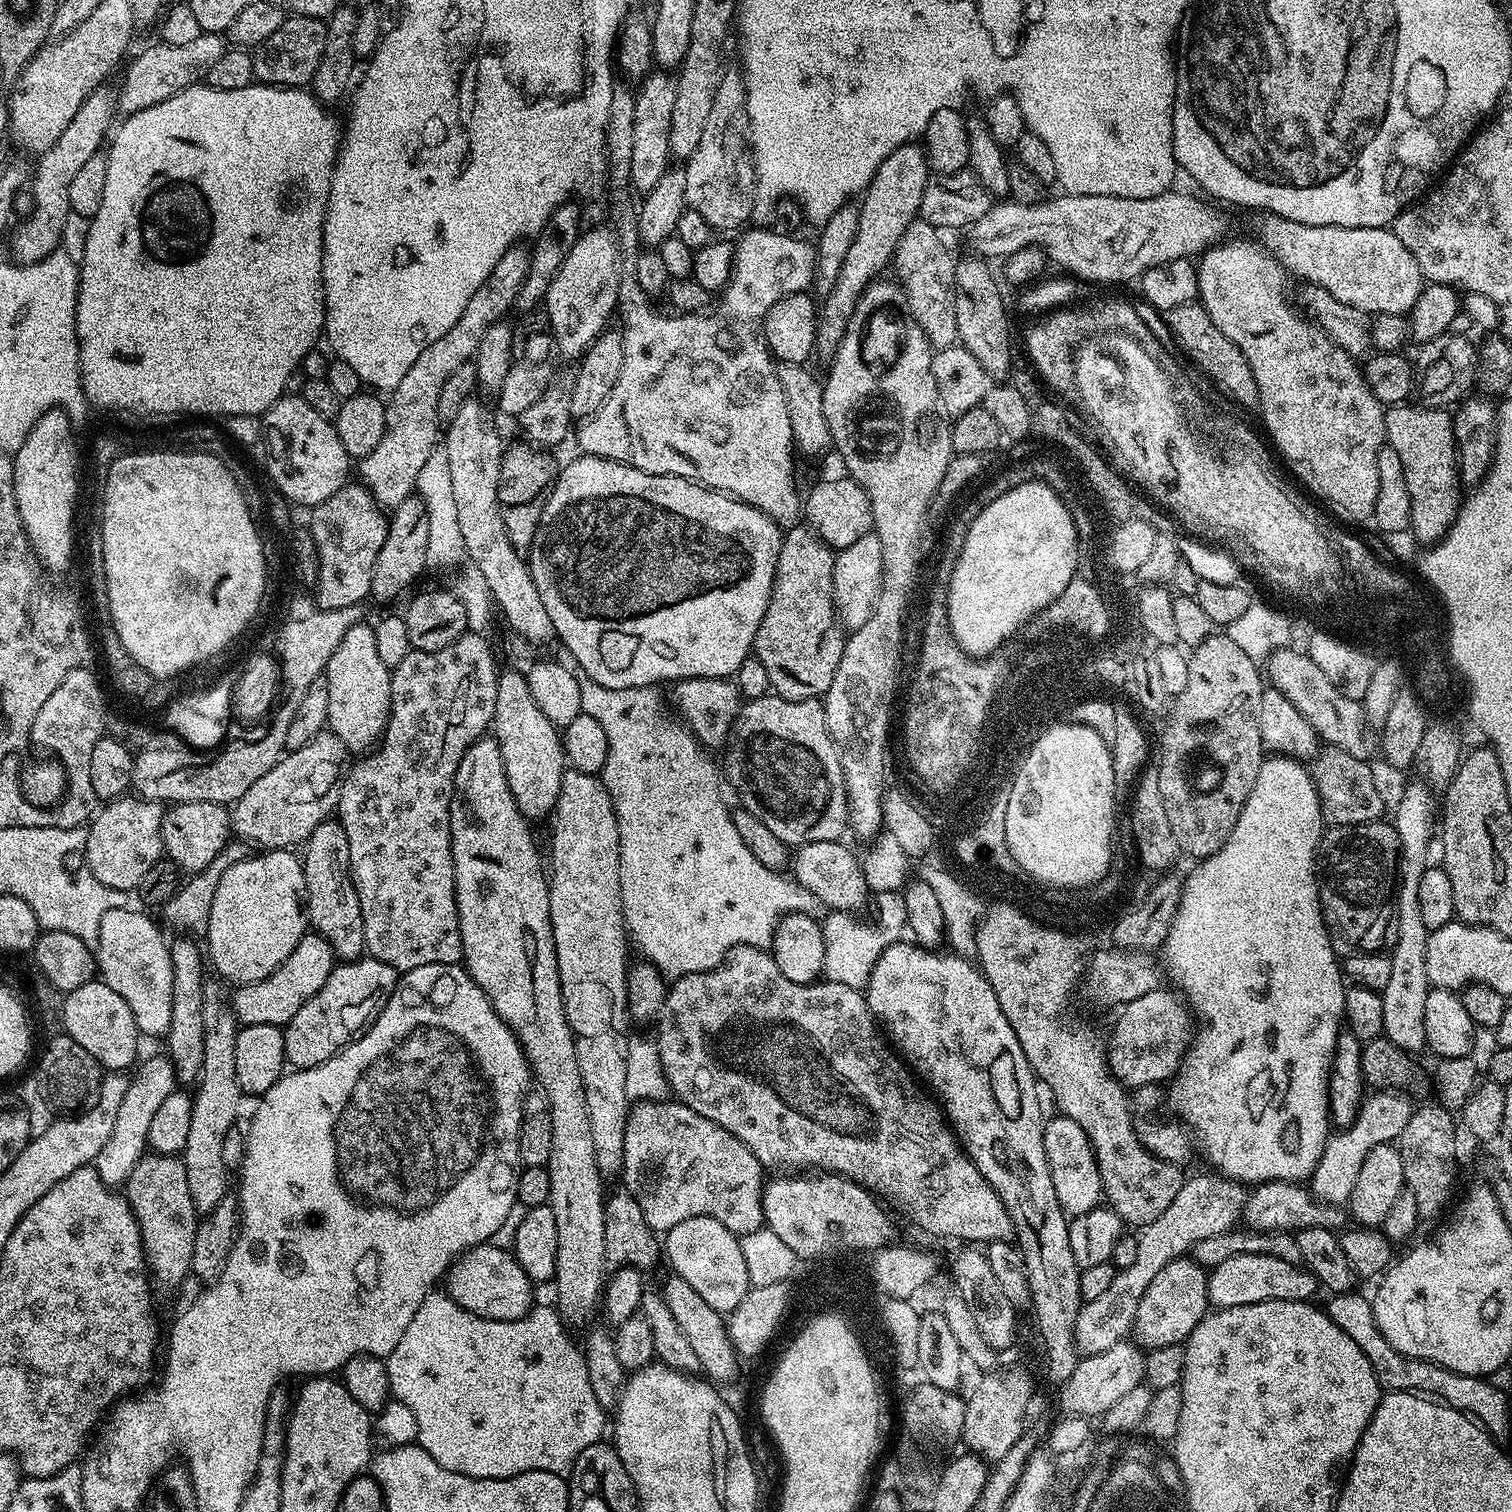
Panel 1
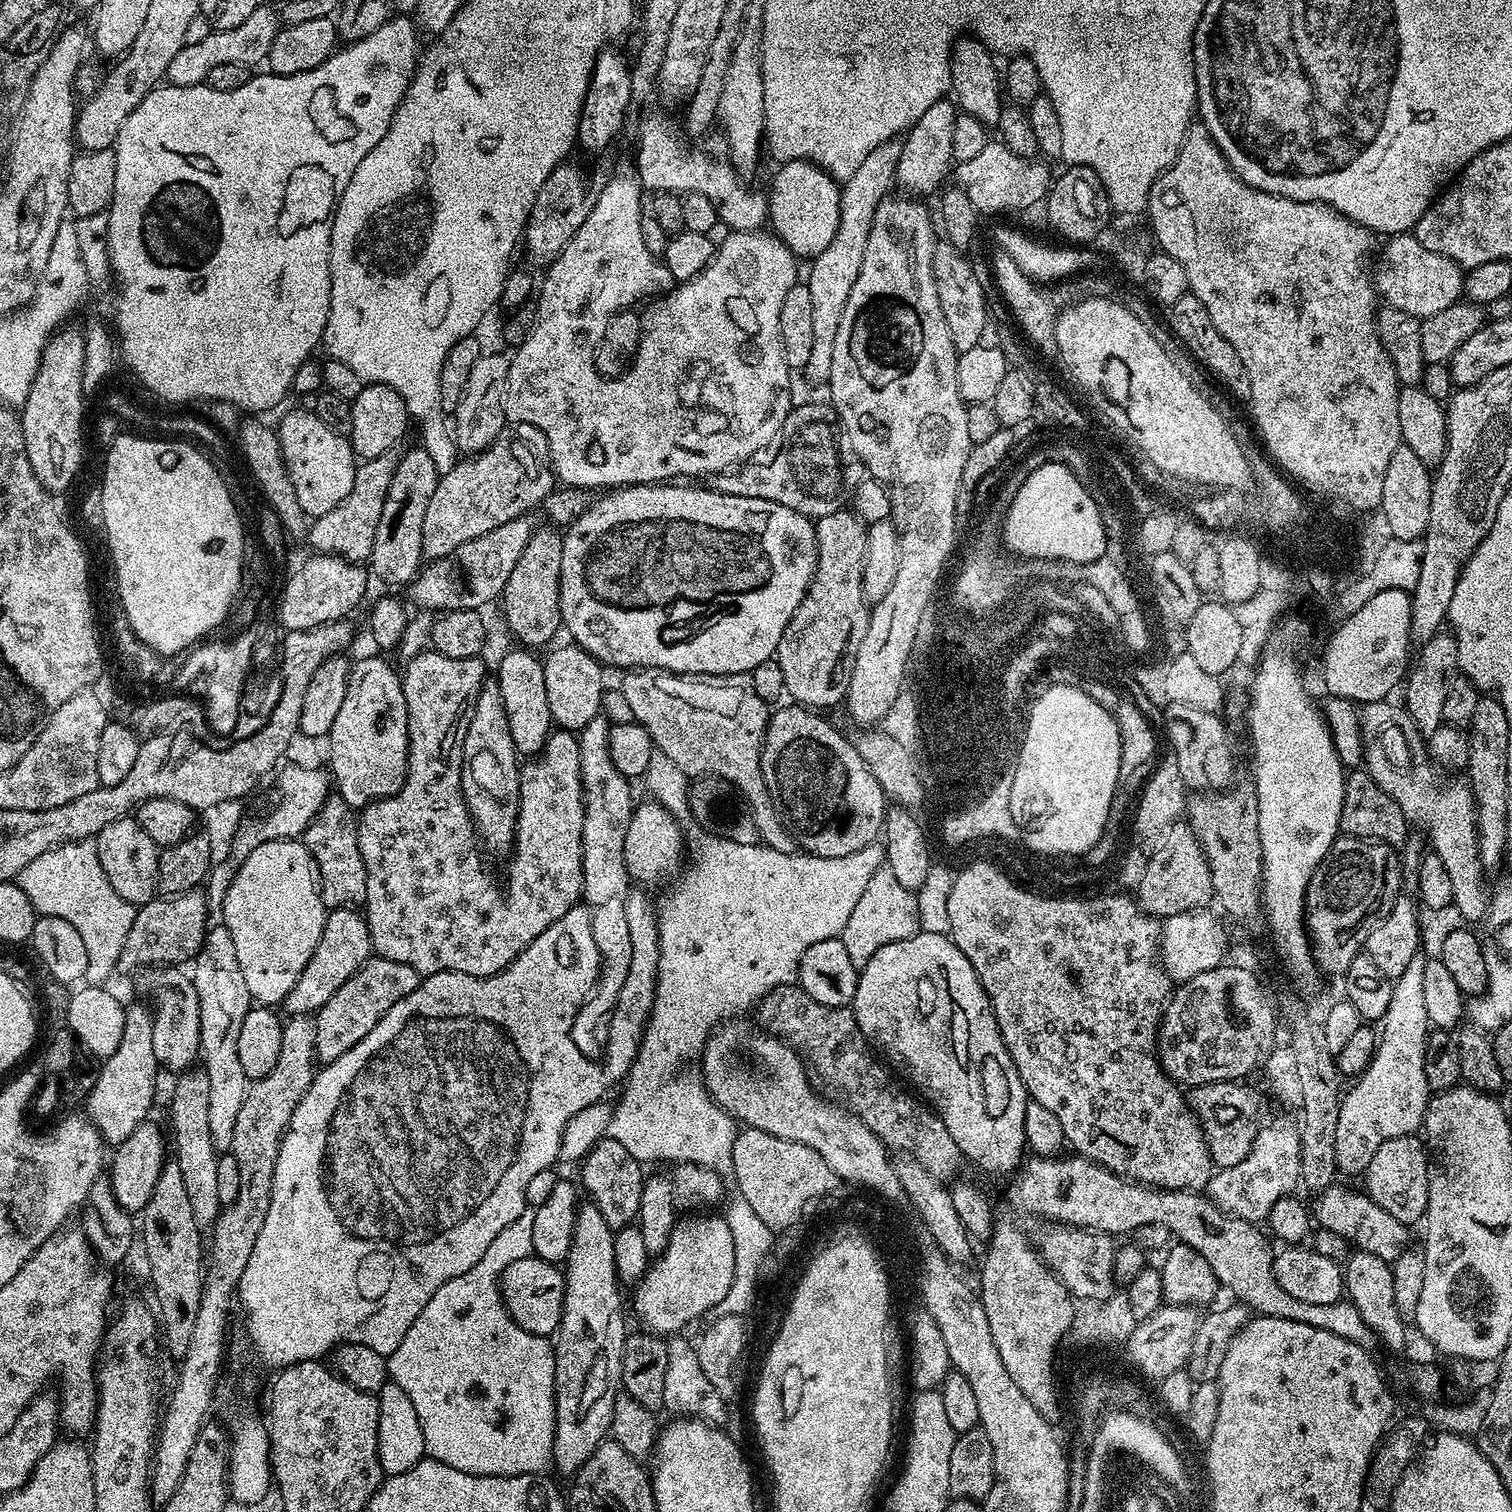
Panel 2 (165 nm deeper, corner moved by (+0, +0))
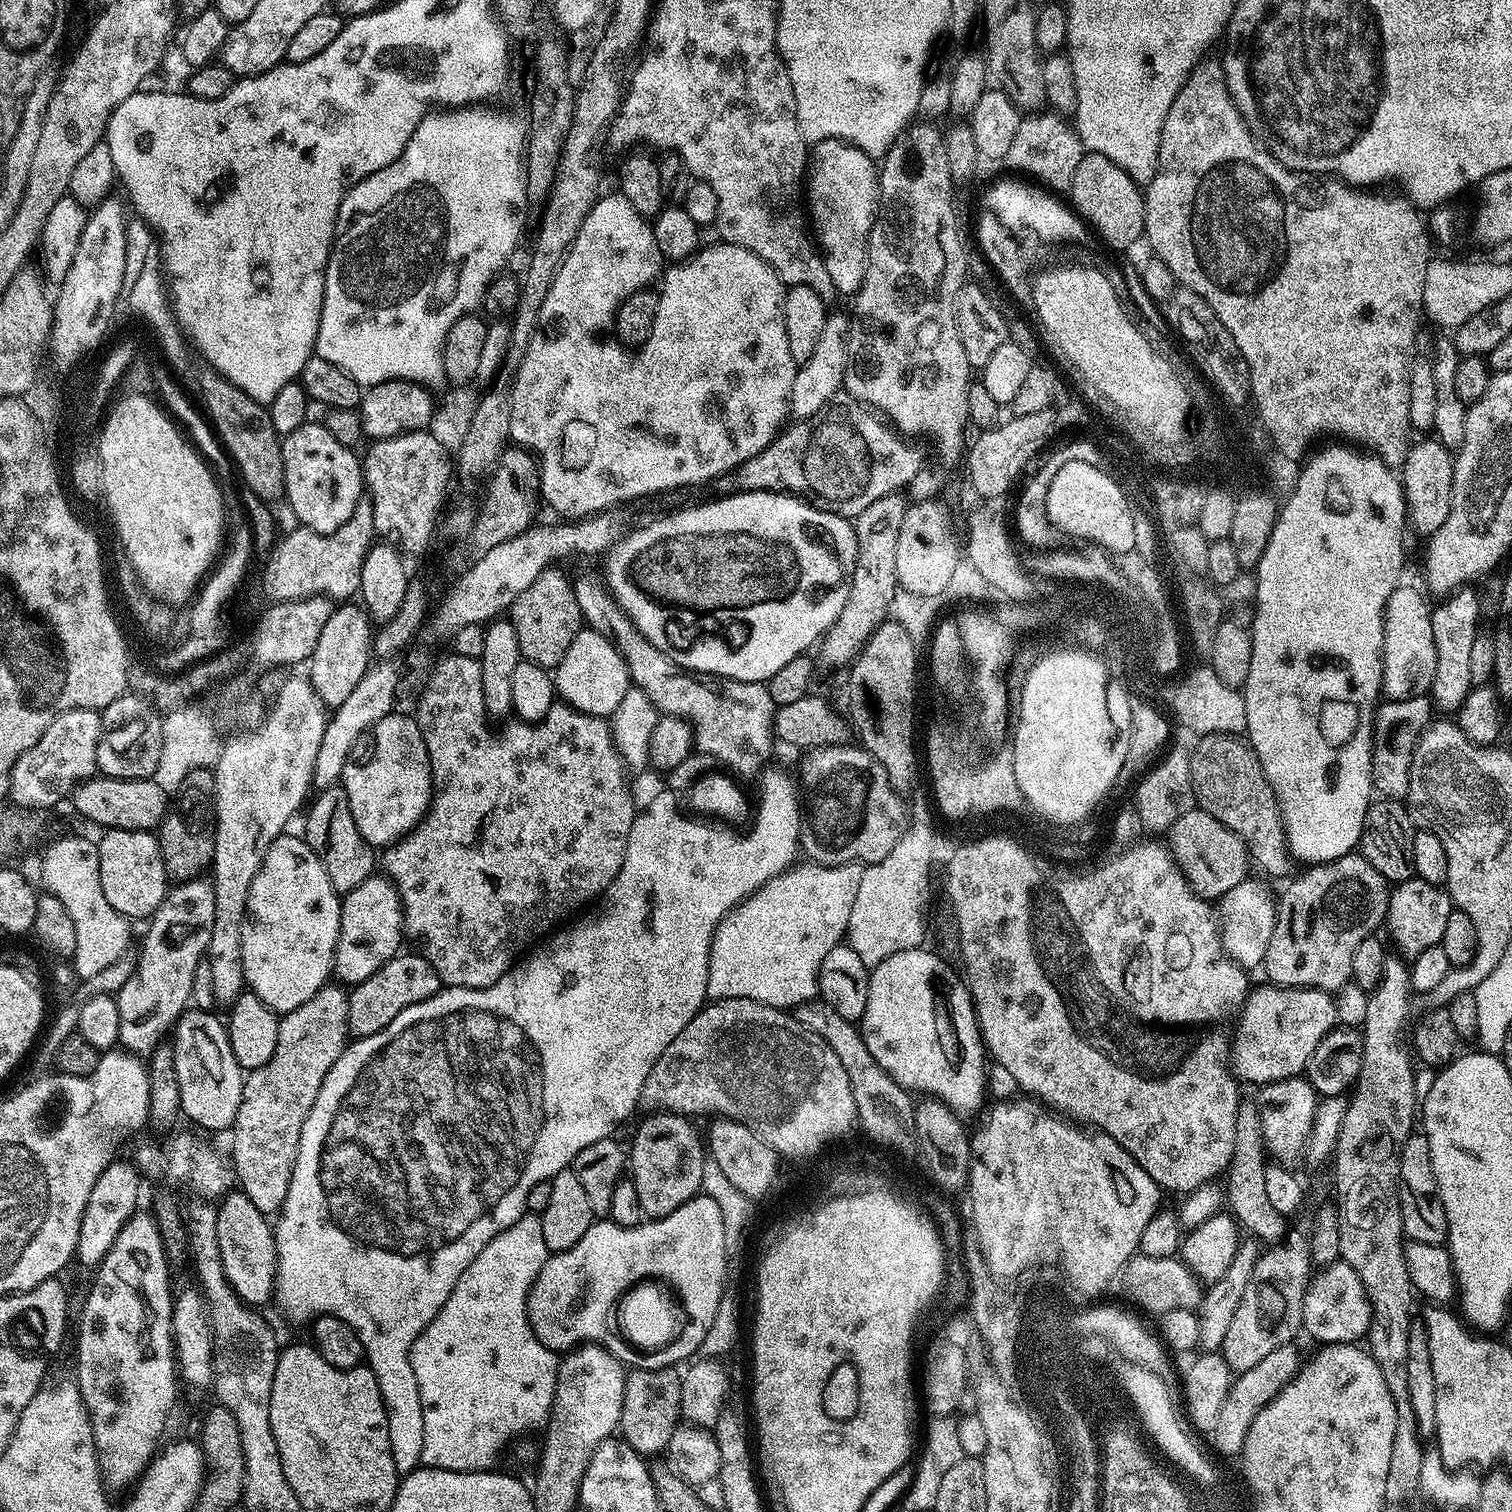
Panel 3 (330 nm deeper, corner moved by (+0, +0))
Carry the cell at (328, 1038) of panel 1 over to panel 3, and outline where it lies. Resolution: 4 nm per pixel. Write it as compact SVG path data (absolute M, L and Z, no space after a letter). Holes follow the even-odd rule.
M397 954L390 962L374 970L370 978L366 978L348 992L349 1037L378 1034L378 1030L390 1026L390 1022L394 1022L394 1018L398 1018L398 1014L406 1010L406 1006L414 1006L440 991L442 981L438 978L434 966L430 966L428 959L419 954L404 955Z

